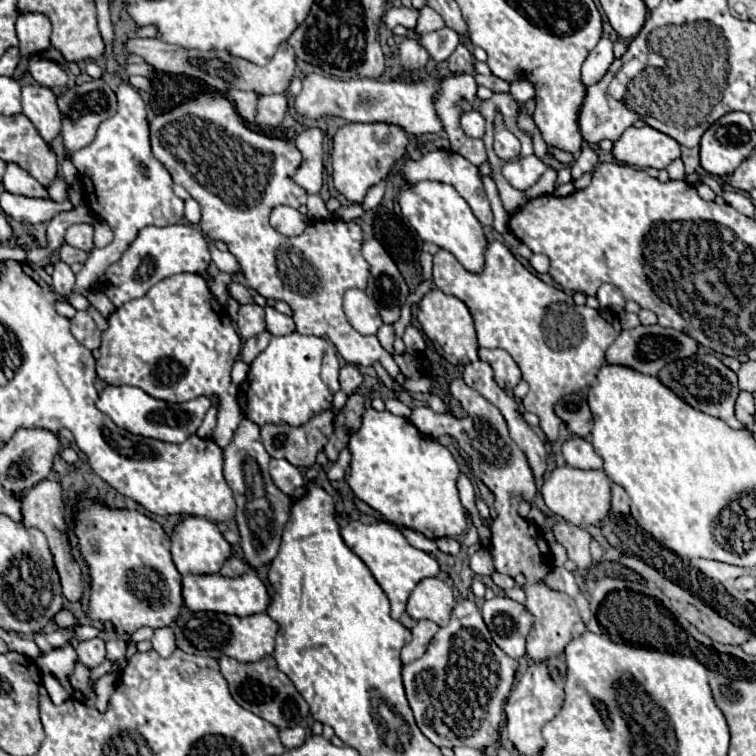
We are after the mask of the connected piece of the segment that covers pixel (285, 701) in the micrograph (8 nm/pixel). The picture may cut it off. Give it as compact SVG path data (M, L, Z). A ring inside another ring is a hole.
M222 656L220 658L220 672L228 680L232 698L246 710L258 714L260 718L268 720L276 728L290 728L298 726L308 716L308 704L290 682L290 678L278 670L276 660L272 656L262 658L260 662L238 662L234 658Z

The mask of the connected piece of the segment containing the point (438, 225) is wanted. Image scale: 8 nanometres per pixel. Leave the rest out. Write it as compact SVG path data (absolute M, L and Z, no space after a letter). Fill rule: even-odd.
M420 182L410 190L402 190L398 198L402 214L410 220L412 228L420 234L424 242L432 242L454 254L454 258L468 272L482 272L484 252L488 246L486 234L478 218L472 214L468 202L452 186L442 182Z

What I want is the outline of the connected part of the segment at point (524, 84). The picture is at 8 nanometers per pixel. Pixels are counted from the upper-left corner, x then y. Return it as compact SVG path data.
M520 76L520 78L516 78L514 82L510 82L510 94L512 94L520 104L524 104L526 100L530 100L530 98L536 94L536 88L534 88L534 84L532 84L526 76Z

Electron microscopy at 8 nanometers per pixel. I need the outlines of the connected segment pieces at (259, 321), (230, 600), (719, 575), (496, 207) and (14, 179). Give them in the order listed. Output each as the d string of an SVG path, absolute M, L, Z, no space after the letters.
M242 304L240 306L240 318L238 318L238 330L242 338L252 338L266 330L264 322L264 310L258 304Z
M254 570L246 572L240 578L224 578L220 574L206 574L206 576L186 574L182 576L182 592L184 592L184 604L194 612L210 610L210 612L224 612L236 616L250 616L266 612L270 606L268 590Z
M696 560L696 566L712 580L718 580L718 582L726 582L726 580L732 580L732 578L738 578L742 576L746 570L744 568L738 568L738 566L732 566L732 564L722 564L722 562L714 562L714 560Z
M484 178L482 182L484 182L486 194L488 194L488 200L490 200L490 204L492 204L492 212L494 212L494 224L492 224L492 226L494 226L500 234L504 234L504 232L508 230L508 218L510 218L510 216L506 214L502 202L500 202L500 196L498 196L498 190L496 190L496 184L494 184L490 178Z
M8 164L2 184L12 194L20 194L28 198L48 198L46 188L38 180L34 180L26 170L22 170L18 164Z

